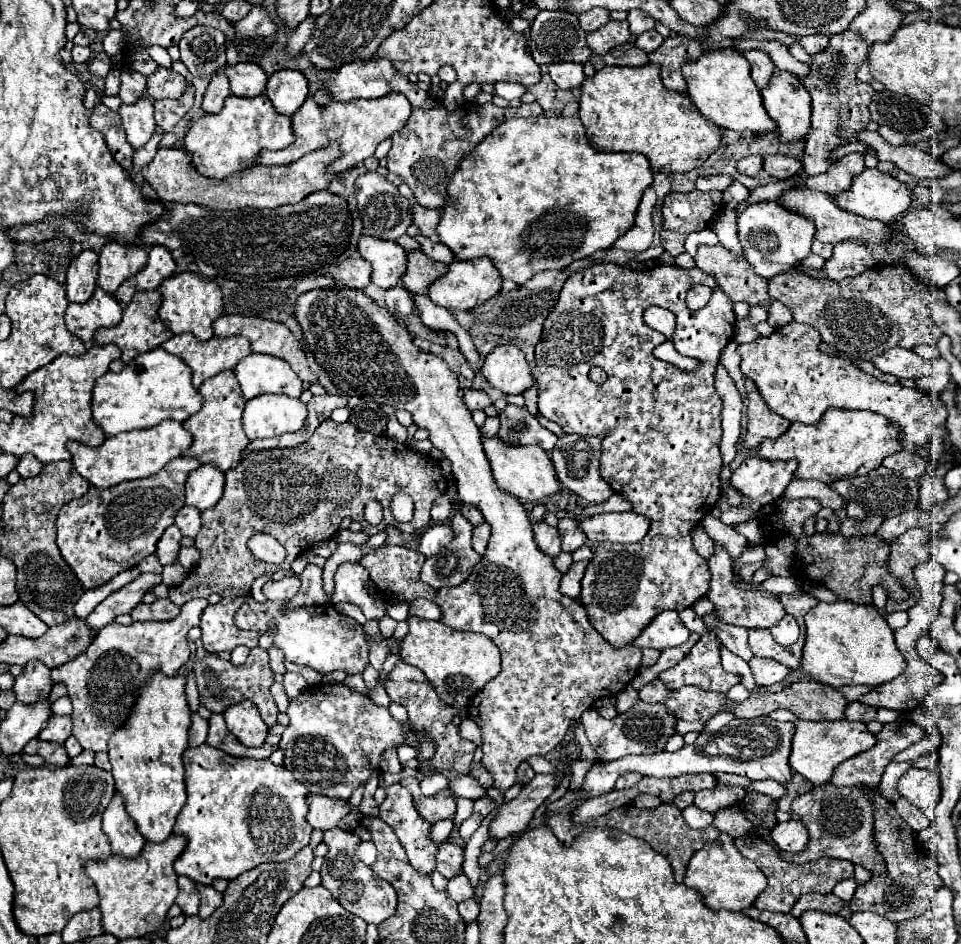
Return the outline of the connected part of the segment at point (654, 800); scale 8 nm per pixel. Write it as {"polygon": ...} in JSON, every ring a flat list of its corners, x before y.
{"polygon":[[649,794,638,796,633,802,636,807,641,809,655,809,655,807,661,803,661,800,657,796]]}

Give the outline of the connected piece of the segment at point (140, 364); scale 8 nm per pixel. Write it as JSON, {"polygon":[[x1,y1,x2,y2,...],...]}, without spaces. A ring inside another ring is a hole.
{"polygon":[[161,347,137,355,119,373,105,373,93,387,93,417,107,435,151,429,165,419,185,421,195,415,201,405,203,397,191,383,189,365,181,357,171,355]]}

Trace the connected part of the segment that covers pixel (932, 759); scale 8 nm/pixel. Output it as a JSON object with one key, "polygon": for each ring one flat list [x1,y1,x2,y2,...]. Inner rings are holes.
{"polygon":[[938,751,926,753,918,759,912,761,912,766,919,769,934,769,939,760]]}

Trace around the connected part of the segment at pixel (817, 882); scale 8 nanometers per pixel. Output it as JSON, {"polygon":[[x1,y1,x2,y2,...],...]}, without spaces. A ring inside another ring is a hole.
{"polygon":[[749,833,741,839,735,839,735,847,739,853,747,859,751,859,767,877,767,887,765,891,757,897,755,907,757,909,767,909,767,911,777,911,777,913,789,913,791,907,799,901,799,897,807,893,831,893,831,889,843,881,853,877,853,863,849,861,837,861,837,859,817,859,817,863,809,863,809,867,793,867,793,863,783,863,783,859,773,851,771,845,763,841,763,837]]}

